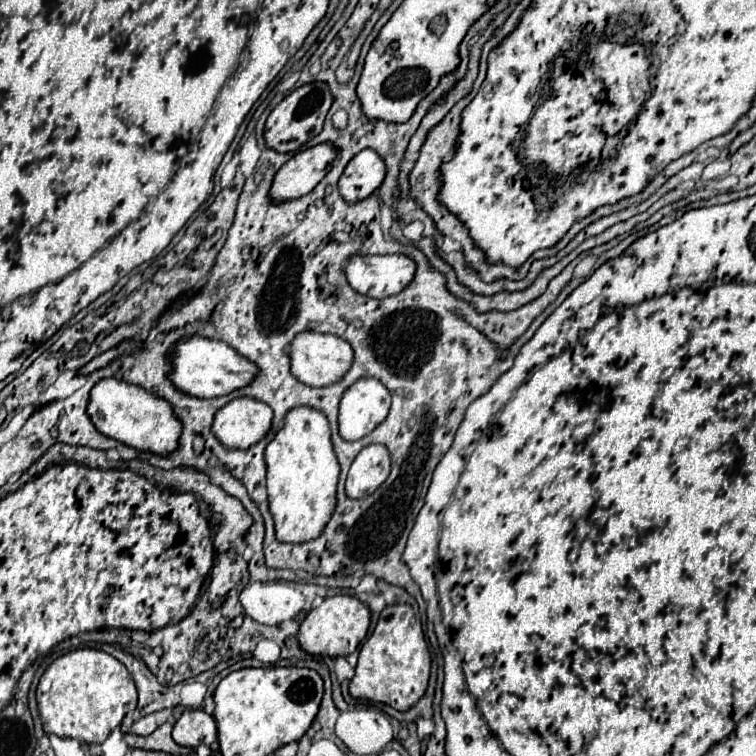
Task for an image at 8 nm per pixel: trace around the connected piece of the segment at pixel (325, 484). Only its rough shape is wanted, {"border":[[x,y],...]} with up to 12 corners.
{"border":[[293,408],[265,450],[279,542],[323,534],[337,506],[329,422]]}

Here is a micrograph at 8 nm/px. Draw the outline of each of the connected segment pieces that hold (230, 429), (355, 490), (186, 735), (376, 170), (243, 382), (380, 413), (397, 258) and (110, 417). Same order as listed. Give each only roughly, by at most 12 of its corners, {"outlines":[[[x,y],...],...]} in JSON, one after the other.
{"outlines":[[[253,398],[225,404],[217,440],[249,450],[271,430],[273,410]],[[365,446],[347,474],[347,496],[365,498],[389,476],[389,452]],[[185,710],[173,740],[185,748],[217,740],[213,716]],[[373,150],[347,164],[339,192],[355,204],[369,198],[385,178]],[[225,342],[177,344],[169,378],[197,398],[249,386],[257,364]],[[357,380],[341,398],[339,434],[353,442],[389,414],[391,394]],[[405,254],[353,256],[347,282],[359,294],[387,298],[415,278]],[[105,378],[87,412],[101,434],[169,456],[183,426],[141,386]]]}

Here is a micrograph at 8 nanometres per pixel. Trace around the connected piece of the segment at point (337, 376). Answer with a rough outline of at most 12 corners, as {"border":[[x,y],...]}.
{"border":[[301,332],[291,374],[307,386],[339,382],[353,348],[339,336]]}

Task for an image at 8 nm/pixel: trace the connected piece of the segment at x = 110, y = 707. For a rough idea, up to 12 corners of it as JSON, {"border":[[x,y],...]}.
{"border":[[111,654],[55,658],[37,686],[43,730],[101,744],[135,710]]}

